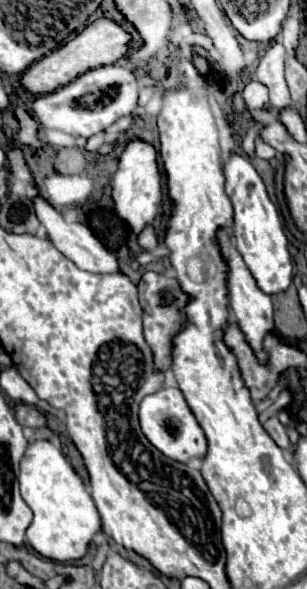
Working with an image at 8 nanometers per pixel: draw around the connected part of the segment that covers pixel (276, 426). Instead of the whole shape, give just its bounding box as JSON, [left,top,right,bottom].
[264,417,291,451]

